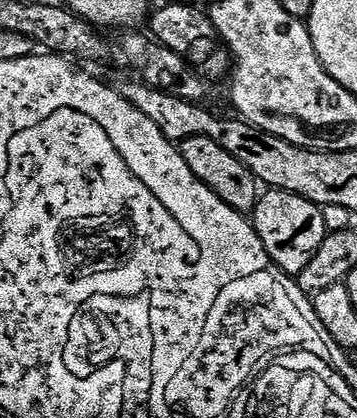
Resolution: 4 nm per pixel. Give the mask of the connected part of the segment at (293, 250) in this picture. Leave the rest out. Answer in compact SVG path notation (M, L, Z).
M267 189L258 200L252 225L273 262L290 277L296 278L311 264L328 235L323 209L314 202L286 190Z

